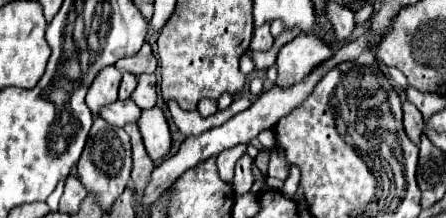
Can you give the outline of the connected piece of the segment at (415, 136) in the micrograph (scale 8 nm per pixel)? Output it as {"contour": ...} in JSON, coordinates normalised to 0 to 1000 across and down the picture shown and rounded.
{"contour":[[[917,463],[904,472],[904,583],[908,583],[913,628],[930,665],[939,665],[939,628],[944,628],[944,610],[953,592],[953,555],[948,555],[939,500],[930,500],[930,482],[922,482]]]}

